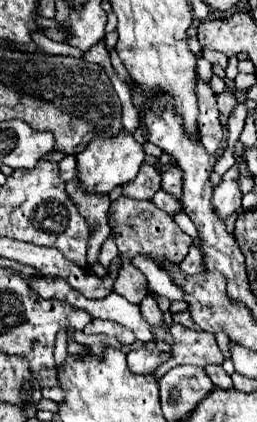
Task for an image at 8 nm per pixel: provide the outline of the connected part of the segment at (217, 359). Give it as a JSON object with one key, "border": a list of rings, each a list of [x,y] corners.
{"border":[[[173,325],[171,335],[175,337],[175,345],[171,349],[171,359],[155,371],[155,377],[163,377],[169,369],[177,365],[195,365],[195,367],[205,367],[205,365],[223,365],[225,357],[221,355],[215,335],[207,331],[191,331],[183,325]]]}

